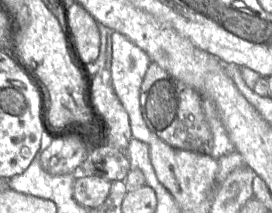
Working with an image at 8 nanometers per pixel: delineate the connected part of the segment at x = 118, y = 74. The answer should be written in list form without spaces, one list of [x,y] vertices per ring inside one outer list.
[[[110,28],[107,29],[107,39],[109,38],[112,38],[111,82],[113,89],[129,116],[132,138],[149,144],[158,137],[150,131],[143,119],[140,104],[140,89],[152,60],[146,52],[125,35]]]

